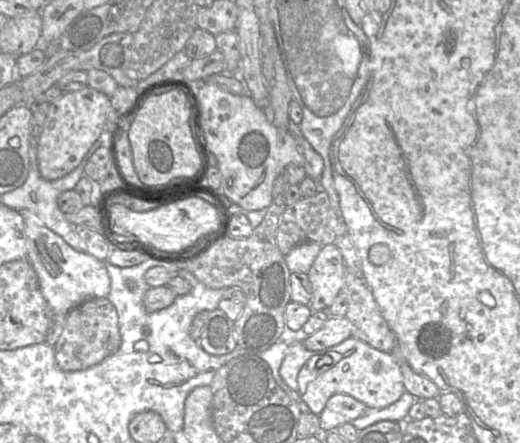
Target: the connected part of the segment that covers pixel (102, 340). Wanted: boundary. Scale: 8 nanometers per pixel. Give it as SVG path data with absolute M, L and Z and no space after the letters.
M107 297L88 299L67 313L64 329L54 345L55 360L63 371L81 371L113 355L120 345L118 314L114 305Z

